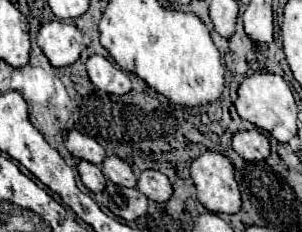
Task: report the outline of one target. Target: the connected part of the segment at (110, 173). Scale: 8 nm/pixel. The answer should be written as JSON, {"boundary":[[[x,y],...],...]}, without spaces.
{"boundary":[[[106,156],[104,162],[100,164],[100,168],[102,168],[102,174],[114,184],[126,186],[126,188],[136,186],[136,176],[134,176],[132,168],[124,160],[120,160],[118,156]]]}

